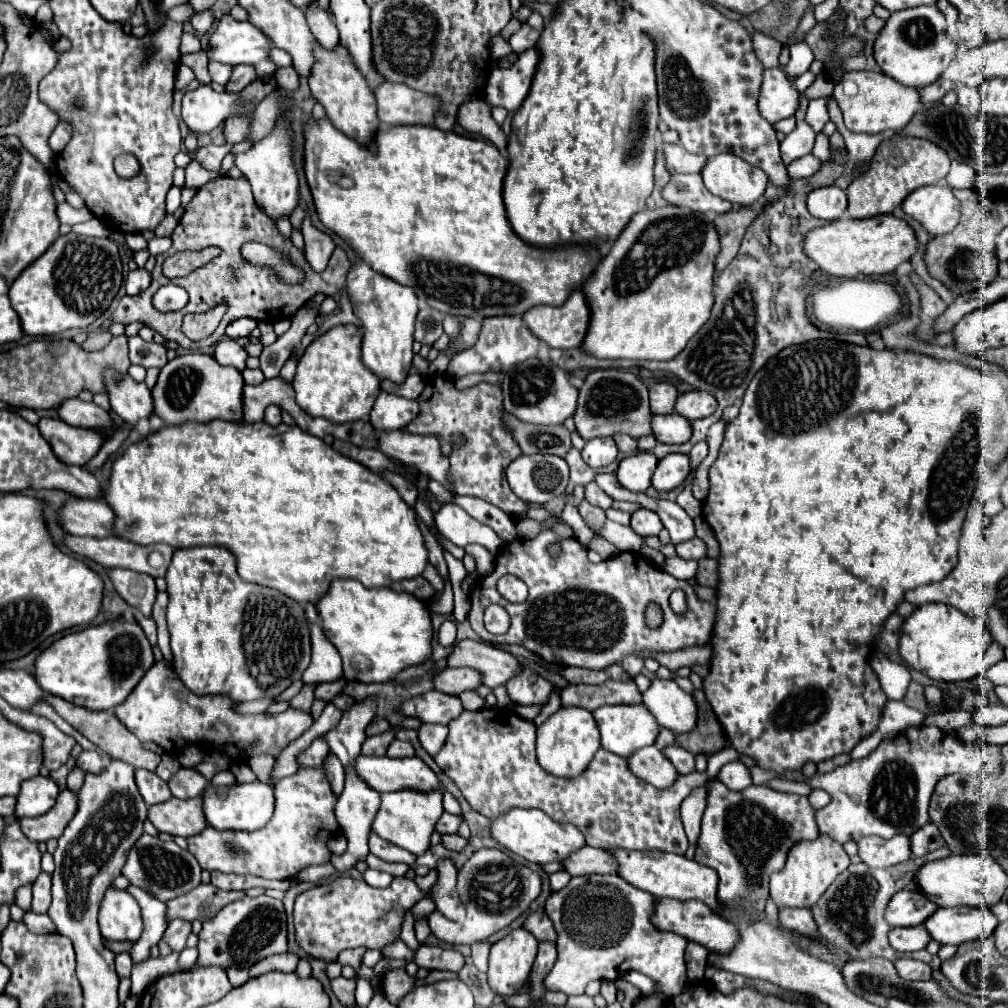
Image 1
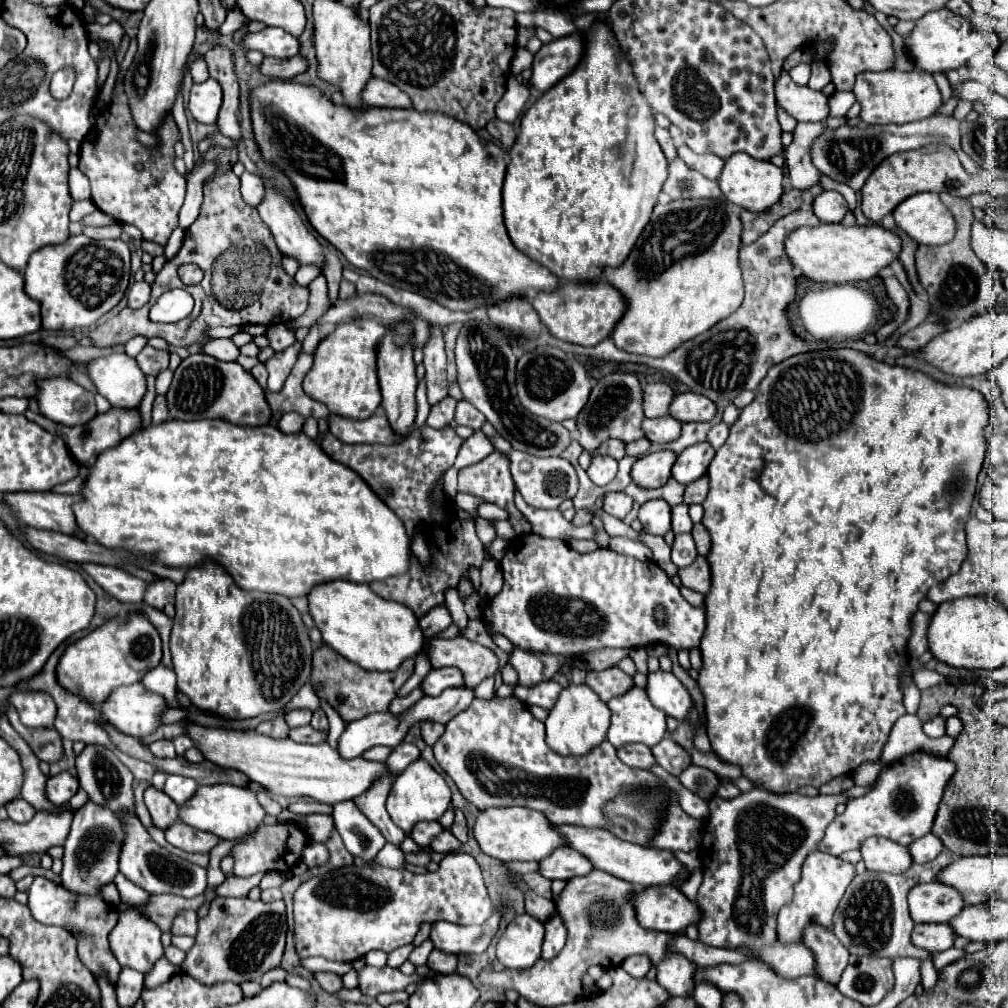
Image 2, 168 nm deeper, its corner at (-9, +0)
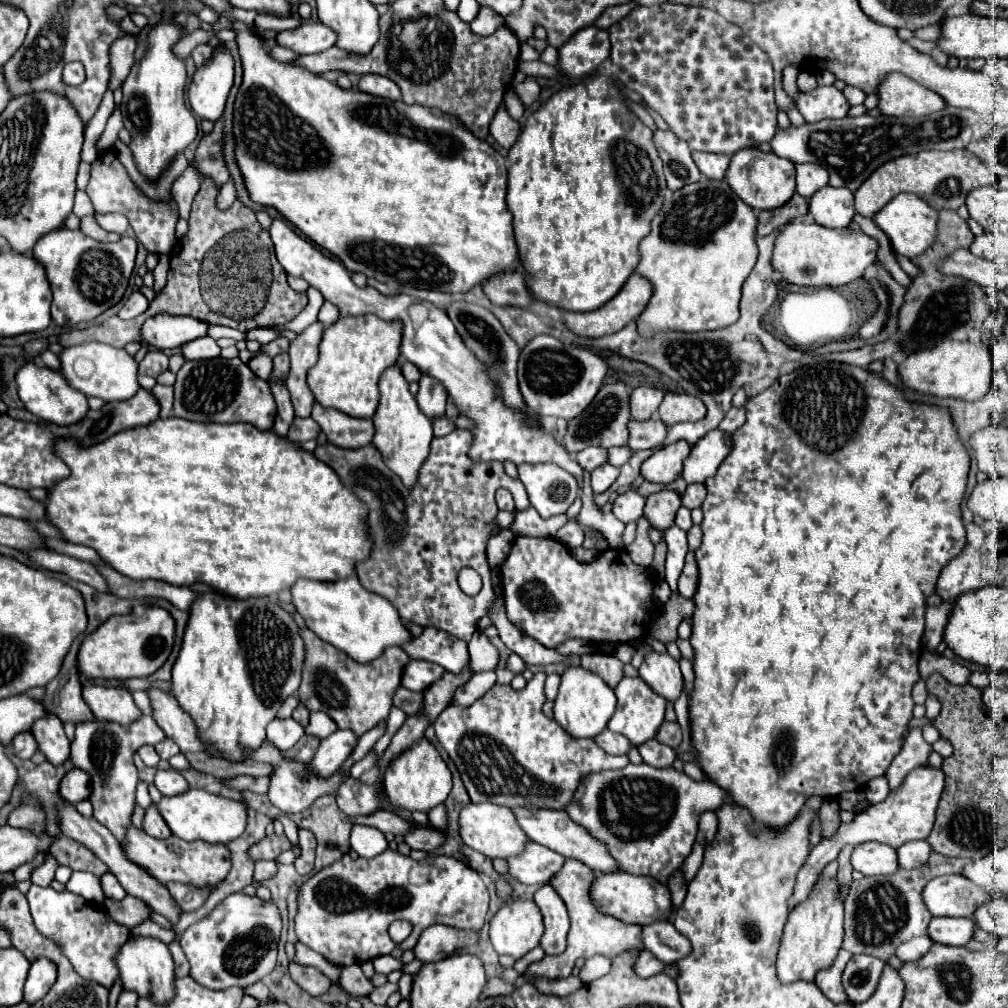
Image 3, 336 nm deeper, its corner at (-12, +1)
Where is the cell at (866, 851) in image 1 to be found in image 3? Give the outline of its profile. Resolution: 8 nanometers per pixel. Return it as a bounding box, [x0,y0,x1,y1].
[850,841,898,875]

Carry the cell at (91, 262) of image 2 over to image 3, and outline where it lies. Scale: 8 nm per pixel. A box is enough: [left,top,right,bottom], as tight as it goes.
[32,227,136,327]

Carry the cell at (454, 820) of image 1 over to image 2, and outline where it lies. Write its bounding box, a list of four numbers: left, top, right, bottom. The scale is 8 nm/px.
[409,822,443,846]

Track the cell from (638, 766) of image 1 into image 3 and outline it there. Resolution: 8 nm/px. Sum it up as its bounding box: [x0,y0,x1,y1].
[594,729,630,755]

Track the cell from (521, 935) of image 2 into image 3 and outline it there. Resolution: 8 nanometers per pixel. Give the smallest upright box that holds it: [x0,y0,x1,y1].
[490,899,544,959]

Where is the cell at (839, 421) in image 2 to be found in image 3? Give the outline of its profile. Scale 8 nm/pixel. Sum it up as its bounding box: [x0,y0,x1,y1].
[688,363,970,833]

